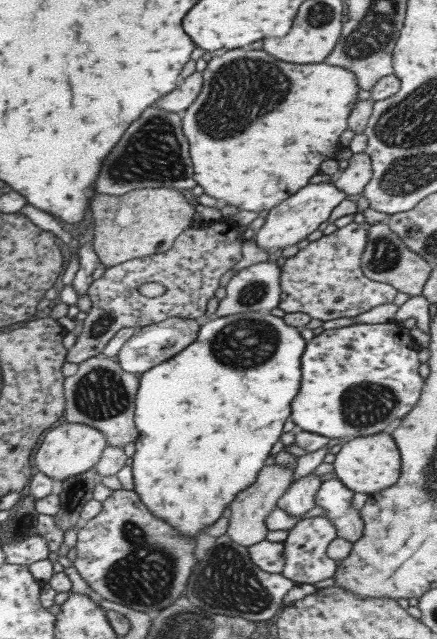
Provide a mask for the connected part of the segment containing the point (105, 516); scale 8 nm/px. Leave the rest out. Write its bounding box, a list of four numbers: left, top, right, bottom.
[74,490,194,612]

